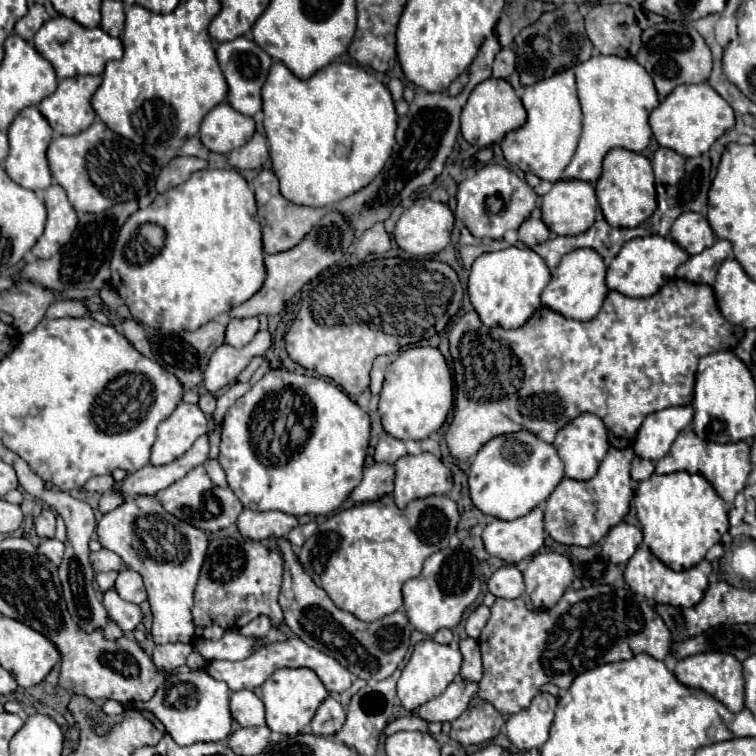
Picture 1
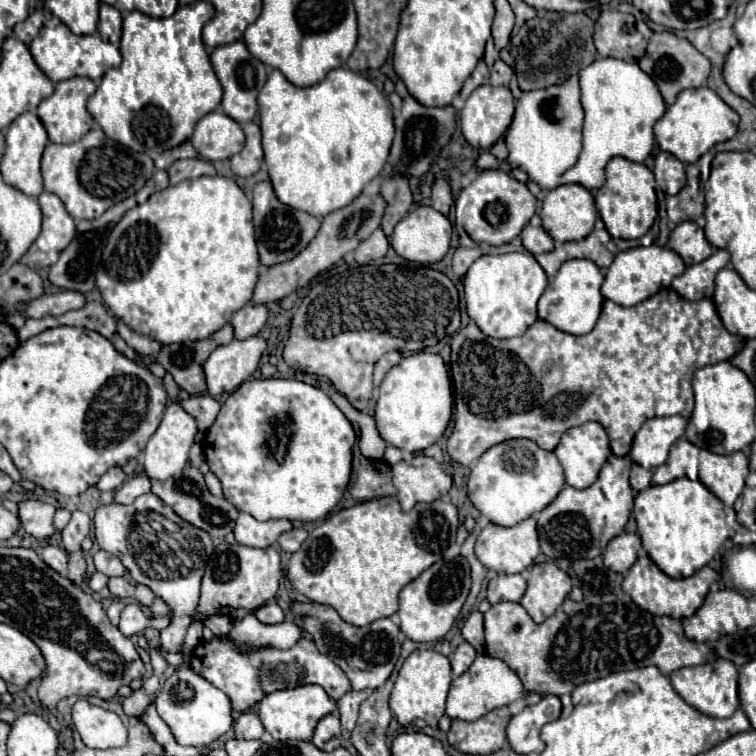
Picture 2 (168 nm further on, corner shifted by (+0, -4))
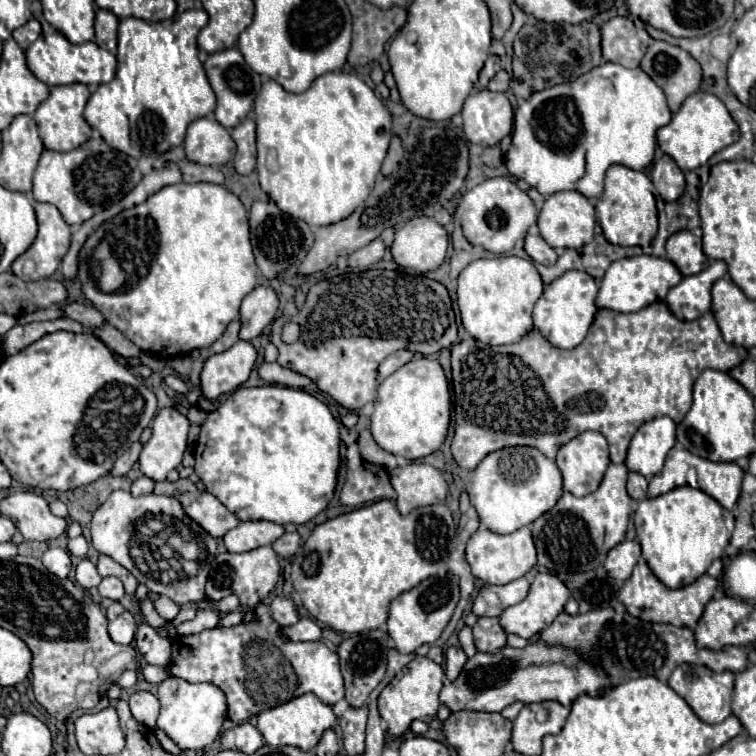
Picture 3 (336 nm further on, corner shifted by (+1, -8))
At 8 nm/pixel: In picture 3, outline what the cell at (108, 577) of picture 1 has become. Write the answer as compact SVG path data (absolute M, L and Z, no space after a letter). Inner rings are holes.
M87 558L77 564L75 578L77 578L79 586L83 586L83 588L93 588L93 586L97 586L101 582L101 576L97 572L97 566L91 560L87 560Z

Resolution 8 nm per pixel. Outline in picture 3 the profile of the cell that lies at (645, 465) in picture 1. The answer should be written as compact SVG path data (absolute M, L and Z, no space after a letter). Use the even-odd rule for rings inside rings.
M629 472L629 482L627 482L627 492L633 500L643 500L647 494L647 478L637 474L637 472Z

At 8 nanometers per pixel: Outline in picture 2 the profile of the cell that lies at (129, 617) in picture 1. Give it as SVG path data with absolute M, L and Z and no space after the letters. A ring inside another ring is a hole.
M126 604L120 616L120 624L118 624L124 636L134 636L146 628L162 630L164 626L168 626L168 618L148 618L138 604Z

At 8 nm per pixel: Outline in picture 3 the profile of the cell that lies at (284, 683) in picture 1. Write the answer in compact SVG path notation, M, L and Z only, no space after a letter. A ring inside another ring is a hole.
M305 694L305 696L293 698L285 704L277 706L277 708L261 712L257 728L263 734L263 738L267 740L267 744L271 744L271 746L295 746L305 752L311 752L317 746L323 732L329 728L335 728L335 724L337 724L337 718L335 718L331 706L323 704L313 694Z

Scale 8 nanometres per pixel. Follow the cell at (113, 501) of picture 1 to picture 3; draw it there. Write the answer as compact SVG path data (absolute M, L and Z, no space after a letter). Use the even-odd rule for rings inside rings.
M141 476L141 478L137 478L137 480L133 482L133 486L131 486L131 494L133 494L133 496L151 494L151 492L153 492L153 486L155 486L155 482L153 482L151 478Z

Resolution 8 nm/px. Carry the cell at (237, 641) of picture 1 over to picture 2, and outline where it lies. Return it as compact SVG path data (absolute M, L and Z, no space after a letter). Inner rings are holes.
M254 614L246 616L238 622L228 638L234 640L242 652L254 652L254 648L292 648L300 638L300 626L294 622L280 622L280 624L262 624L256 620Z

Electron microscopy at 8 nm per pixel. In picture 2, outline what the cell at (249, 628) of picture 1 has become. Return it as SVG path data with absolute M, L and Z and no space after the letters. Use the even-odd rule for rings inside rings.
M268 602L266 606L262 606L256 616L258 620L262 620L262 624L280 624L284 620L284 612L276 602Z

